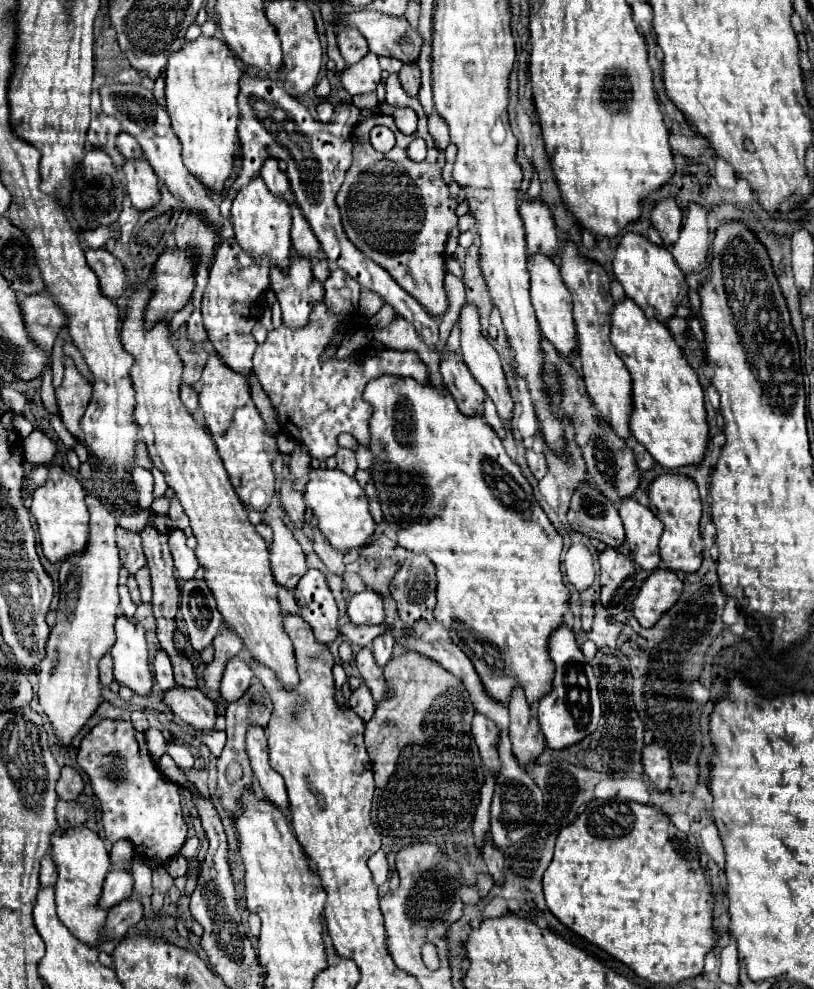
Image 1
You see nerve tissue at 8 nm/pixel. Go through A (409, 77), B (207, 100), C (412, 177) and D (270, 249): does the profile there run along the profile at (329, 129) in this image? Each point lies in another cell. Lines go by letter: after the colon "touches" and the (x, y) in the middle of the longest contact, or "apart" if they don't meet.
A: apart
B: touches (239, 112)
C: touches (362, 251)
D: touches (236, 192)

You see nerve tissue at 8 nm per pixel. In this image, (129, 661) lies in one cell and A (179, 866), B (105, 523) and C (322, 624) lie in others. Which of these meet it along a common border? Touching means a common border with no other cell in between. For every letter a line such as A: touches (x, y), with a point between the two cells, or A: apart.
A: apart
B: touches (115, 632)
C: apart

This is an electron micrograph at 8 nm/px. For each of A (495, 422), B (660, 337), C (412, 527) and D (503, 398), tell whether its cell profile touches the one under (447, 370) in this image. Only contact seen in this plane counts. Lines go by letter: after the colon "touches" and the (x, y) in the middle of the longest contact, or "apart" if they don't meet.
A: touches (483, 406)
B: apart
C: touches (458, 407)
D: touches (473, 377)

